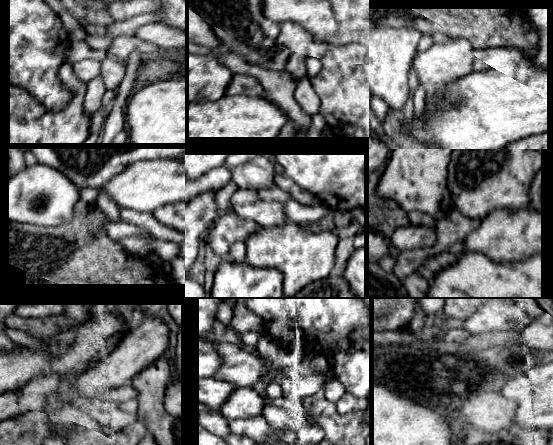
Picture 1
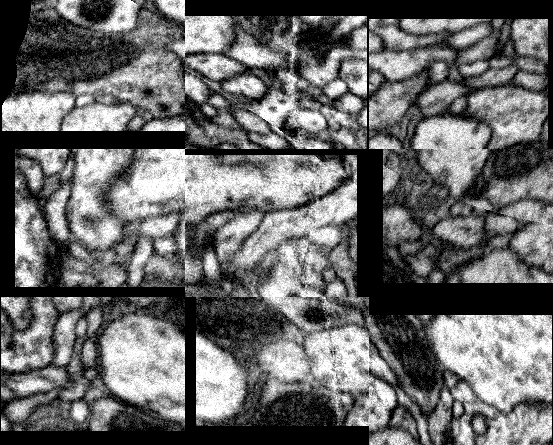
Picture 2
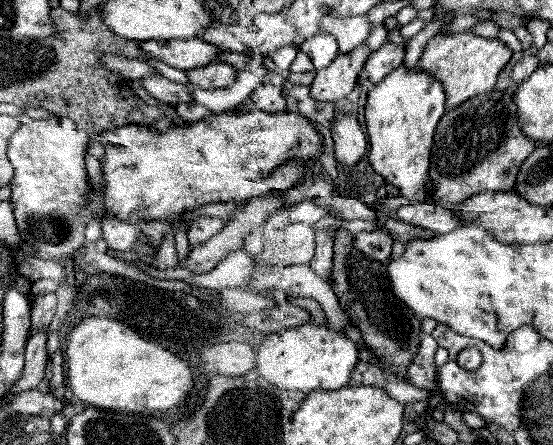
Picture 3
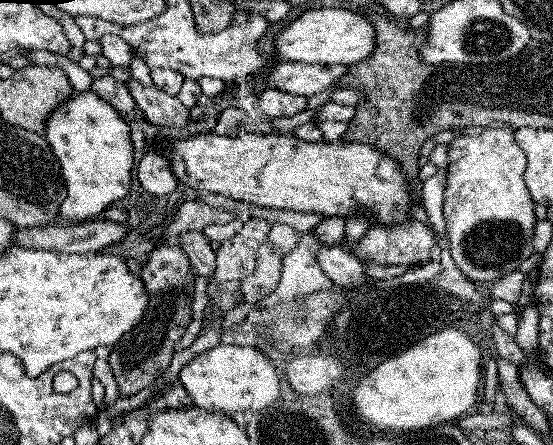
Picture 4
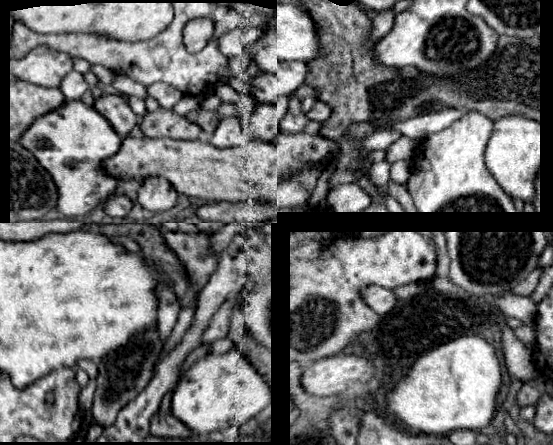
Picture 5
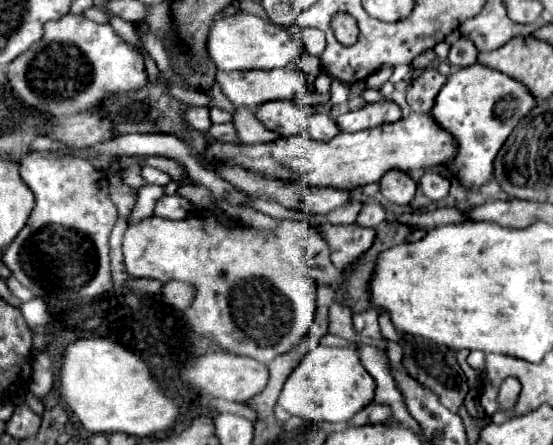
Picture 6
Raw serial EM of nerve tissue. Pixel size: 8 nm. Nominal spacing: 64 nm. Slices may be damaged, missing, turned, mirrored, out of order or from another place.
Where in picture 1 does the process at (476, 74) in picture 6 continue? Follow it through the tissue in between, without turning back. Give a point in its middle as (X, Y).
(417, 175)

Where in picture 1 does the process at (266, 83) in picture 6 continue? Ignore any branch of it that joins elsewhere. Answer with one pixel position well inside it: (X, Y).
(214, 393)

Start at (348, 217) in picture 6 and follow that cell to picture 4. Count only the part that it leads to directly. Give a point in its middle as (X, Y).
(220, 232)

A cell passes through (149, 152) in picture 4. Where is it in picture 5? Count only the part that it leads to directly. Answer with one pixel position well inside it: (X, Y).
(156, 195)

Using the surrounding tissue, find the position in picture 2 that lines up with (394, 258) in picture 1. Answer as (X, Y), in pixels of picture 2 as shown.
(426, 252)

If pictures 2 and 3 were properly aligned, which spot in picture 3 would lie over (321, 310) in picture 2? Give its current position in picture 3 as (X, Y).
(278, 313)

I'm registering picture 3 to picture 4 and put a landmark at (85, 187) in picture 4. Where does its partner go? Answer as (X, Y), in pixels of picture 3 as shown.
(414, 161)

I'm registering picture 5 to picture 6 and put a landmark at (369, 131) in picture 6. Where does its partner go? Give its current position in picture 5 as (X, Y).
(178, 145)

